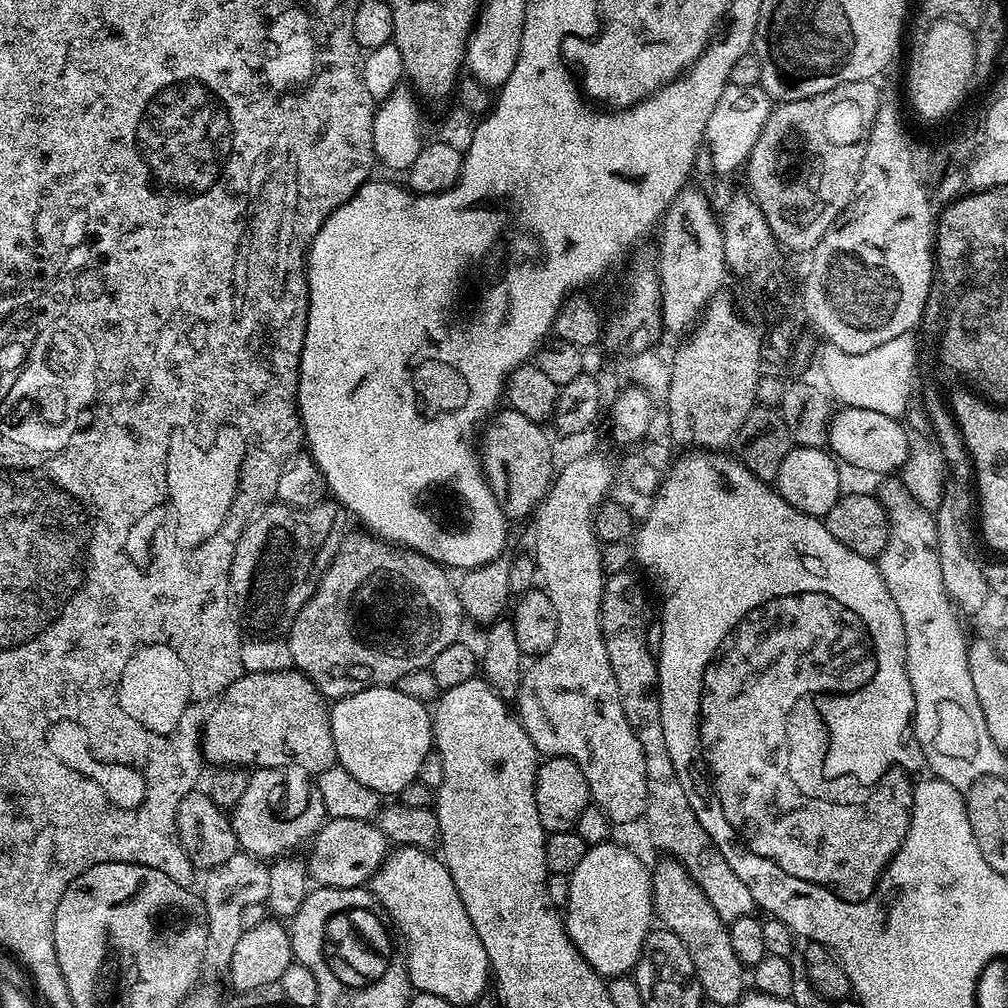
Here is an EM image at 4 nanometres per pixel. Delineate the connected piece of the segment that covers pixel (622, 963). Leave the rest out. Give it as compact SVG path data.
M594 844L568 876L568 900L562 907L564 929L599 976L627 976L635 969L642 942L654 928L649 865L620 844Z

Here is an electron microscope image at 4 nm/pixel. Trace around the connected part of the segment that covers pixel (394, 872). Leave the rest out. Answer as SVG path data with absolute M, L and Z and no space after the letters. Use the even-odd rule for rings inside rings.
M409 847L389 851L384 865L372 876L370 891L402 941L408 980L416 992L438 994L453 1006L475 1005L485 995L484 987L490 984L486 950L439 855Z

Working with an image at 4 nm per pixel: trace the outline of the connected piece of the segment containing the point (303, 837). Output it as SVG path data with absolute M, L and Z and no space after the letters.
M271 768L255 769L254 779L246 786L242 799L230 809L230 819L237 845L251 856L259 856L264 862L287 857L295 853L292 851L302 847L304 843L305 847L320 831L326 819L322 794L319 790L312 792L308 805L297 816L292 816L289 820L276 816L276 807L284 796L284 780L280 776L283 775L274 774Z

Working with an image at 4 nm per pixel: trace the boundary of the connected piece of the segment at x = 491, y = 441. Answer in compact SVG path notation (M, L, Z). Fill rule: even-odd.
M511 410L497 411L483 429L484 476L509 521L516 522L523 516L531 517L552 486L552 444L544 430L530 418Z

